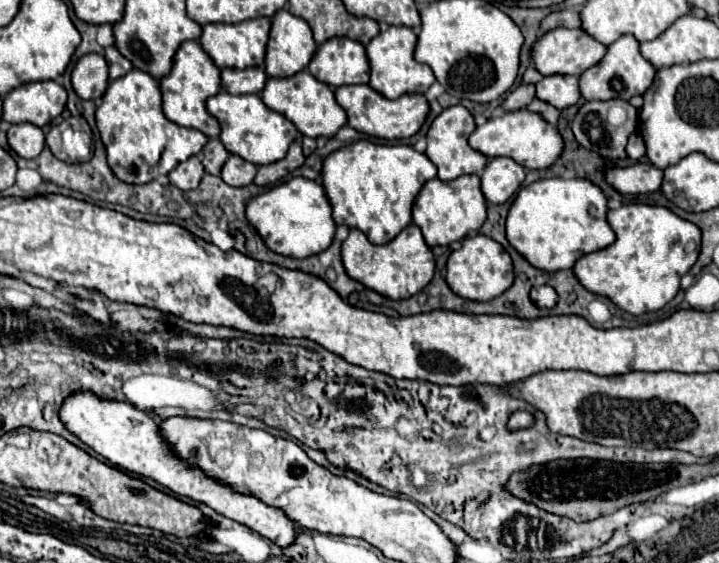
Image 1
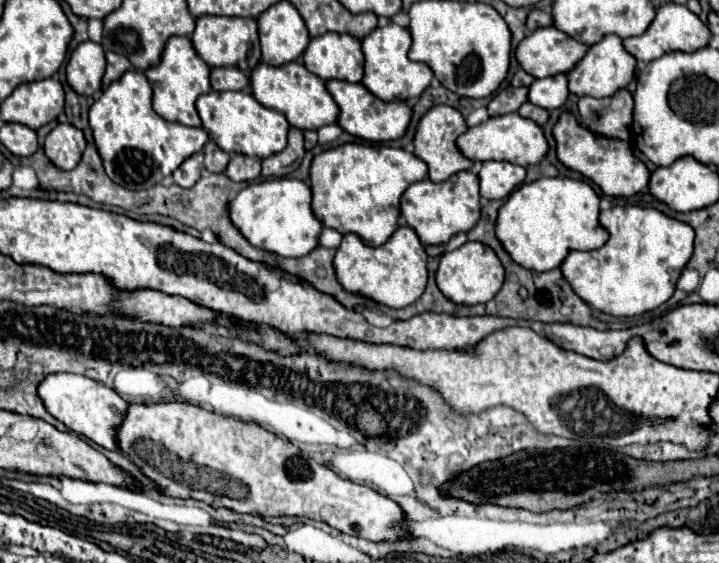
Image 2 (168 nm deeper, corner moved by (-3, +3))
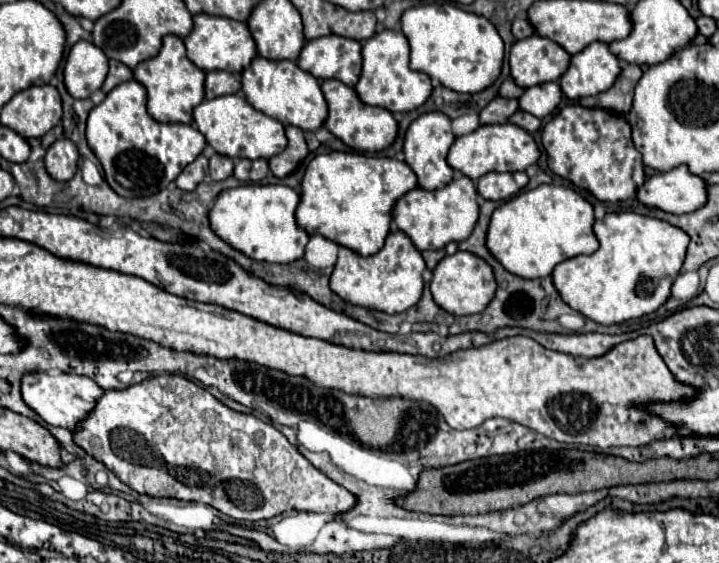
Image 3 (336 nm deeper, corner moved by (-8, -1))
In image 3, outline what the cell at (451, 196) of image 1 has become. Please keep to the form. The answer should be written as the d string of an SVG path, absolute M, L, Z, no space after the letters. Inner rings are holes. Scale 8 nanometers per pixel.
M458 174L448 186L440 190L424 190L414 188L404 194L394 206L394 222L398 230L402 230L420 250L438 250L444 248L448 242L466 240L478 220L478 192L476 184L468 178Z

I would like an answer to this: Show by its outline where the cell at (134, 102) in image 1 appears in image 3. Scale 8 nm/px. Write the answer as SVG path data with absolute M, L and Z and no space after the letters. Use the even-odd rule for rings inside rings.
M128 80L120 86L116 86L104 98L102 104L92 108L92 112L88 116L86 138L88 138L88 146L92 148L92 152L96 154L96 158L100 160L100 164L104 168L104 178L110 184L110 188L114 192L118 192L120 196L130 196L130 198L152 196L152 194L164 190L172 180L178 178L178 174L198 154L202 154L202 150L206 146L204 134L200 134L198 128L194 128L190 124L162 124L162 122L156 122L146 110L146 88L136 80Z

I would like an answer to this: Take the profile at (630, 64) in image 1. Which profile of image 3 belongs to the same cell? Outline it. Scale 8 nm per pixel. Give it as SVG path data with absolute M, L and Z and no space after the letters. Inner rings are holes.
M592 42L572 56L568 70L560 78L562 92L572 100L606 92L620 72L620 60L610 52L610 46L606 42Z

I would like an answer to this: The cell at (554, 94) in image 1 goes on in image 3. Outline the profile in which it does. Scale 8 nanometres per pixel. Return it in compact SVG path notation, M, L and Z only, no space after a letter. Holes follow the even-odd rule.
M558 82L536 84L532 88L526 88L526 92L520 96L520 110L544 118L556 110L560 100L562 100L562 88Z

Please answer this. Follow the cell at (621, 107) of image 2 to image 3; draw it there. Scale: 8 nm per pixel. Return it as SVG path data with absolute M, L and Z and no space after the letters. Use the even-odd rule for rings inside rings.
M626 64L616 84L608 92L586 96L580 100L580 104L584 108L602 108L614 114L628 114L632 110L632 96L634 96L634 88L640 76L642 76L642 70L636 64Z

